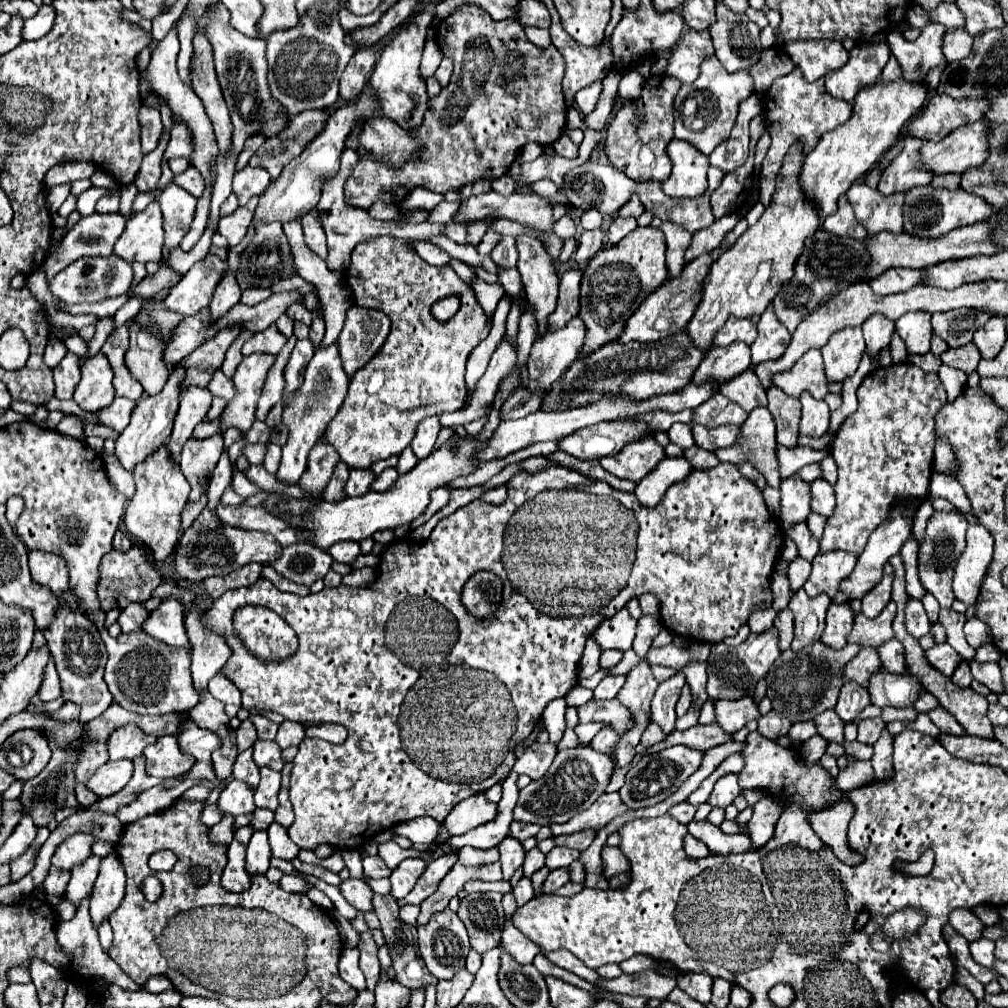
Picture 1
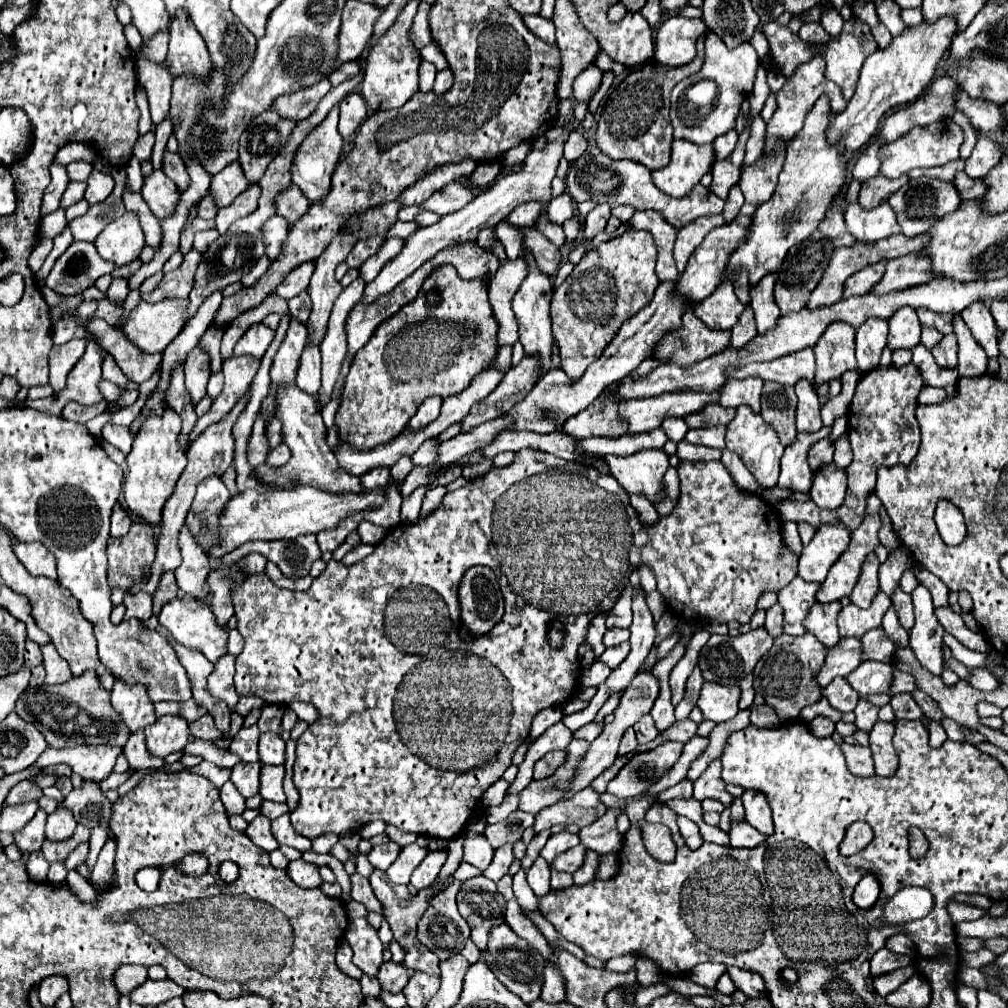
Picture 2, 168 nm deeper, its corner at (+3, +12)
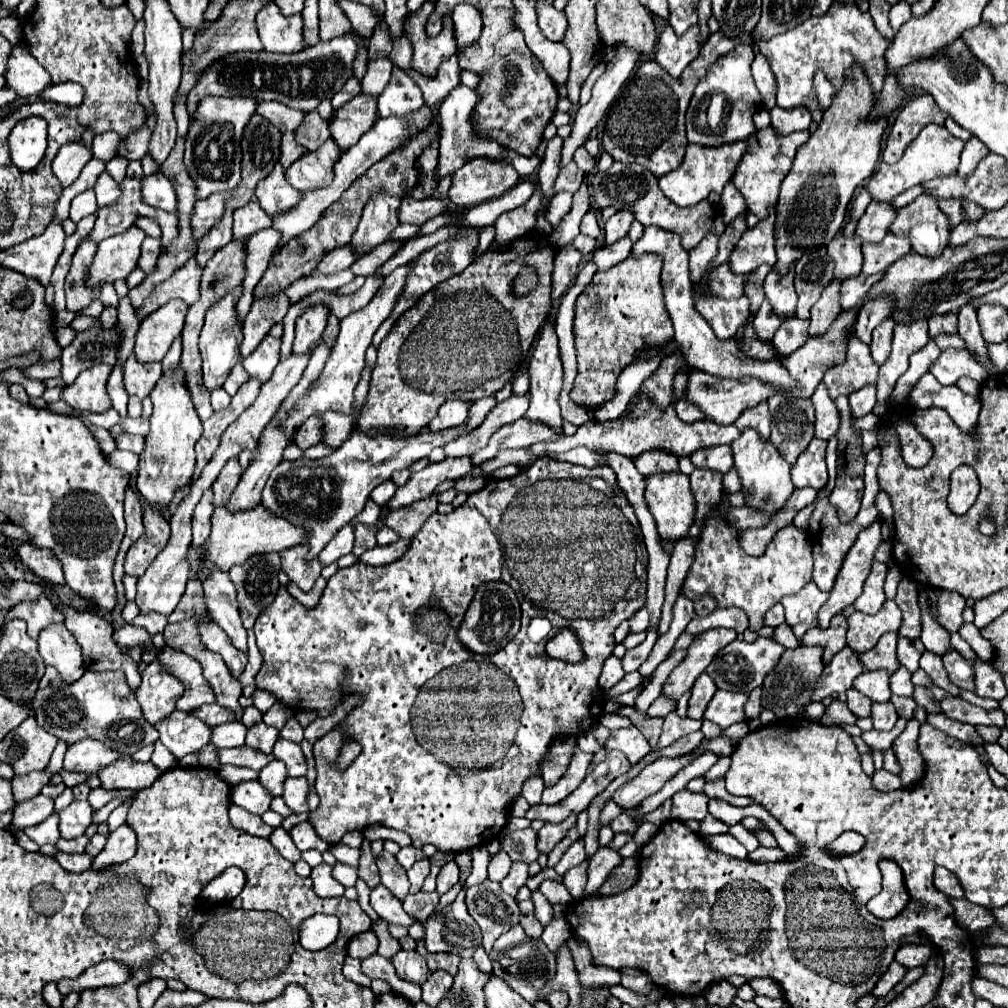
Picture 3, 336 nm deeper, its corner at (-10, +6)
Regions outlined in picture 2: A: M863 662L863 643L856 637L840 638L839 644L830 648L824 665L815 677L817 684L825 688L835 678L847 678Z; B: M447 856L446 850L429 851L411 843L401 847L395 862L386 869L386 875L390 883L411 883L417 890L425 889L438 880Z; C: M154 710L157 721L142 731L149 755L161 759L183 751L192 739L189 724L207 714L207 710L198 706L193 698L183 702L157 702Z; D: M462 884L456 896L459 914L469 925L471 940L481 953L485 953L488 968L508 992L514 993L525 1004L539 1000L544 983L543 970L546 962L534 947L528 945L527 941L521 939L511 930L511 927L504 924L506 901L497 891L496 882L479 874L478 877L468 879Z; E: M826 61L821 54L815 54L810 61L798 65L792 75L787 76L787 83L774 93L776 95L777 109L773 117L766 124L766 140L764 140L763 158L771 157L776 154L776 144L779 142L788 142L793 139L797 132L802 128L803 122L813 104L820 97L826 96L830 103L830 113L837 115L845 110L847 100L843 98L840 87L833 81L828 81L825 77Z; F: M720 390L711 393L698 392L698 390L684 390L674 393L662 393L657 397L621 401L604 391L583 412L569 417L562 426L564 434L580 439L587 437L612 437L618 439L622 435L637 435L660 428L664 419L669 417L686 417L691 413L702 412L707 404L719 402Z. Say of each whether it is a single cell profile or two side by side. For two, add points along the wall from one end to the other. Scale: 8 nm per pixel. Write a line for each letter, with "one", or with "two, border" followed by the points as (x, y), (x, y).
A: one
B: two, border (428, 849), (410, 874), (410, 882)
C: two, border (158, 717), (173, 714), (182, 716), (189, 723)
D: two, border (503, 924), (498, 924), (490, 931), (485, 952)
E: one
F: two, border (621, 401), (617, 406), (617, 413), (626, 423), (626, 433)

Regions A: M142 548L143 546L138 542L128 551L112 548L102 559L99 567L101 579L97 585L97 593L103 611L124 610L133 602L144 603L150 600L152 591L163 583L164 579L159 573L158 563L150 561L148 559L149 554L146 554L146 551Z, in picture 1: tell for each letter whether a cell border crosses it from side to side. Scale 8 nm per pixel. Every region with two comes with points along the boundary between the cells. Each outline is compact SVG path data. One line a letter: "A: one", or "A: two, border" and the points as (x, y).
A: one

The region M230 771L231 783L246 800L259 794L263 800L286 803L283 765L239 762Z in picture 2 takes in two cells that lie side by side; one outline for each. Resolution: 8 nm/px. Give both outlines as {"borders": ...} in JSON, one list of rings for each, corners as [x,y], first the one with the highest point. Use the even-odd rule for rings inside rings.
{"borders":[[[[239,762],[230,770],[231,783],[246,800],[259,793],[261,764]]],[[[261,764],[259,795],[263,800],[286,803],[283,790],[285,768],[283,765]]]]}

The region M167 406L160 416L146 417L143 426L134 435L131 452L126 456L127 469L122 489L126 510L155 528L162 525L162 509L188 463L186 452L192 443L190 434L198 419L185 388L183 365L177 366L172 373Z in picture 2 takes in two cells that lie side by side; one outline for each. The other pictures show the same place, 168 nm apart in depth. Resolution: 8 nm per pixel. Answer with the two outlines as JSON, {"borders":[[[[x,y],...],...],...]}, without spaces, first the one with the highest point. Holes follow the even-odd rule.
{"borders":[[[[183,365],[177,366],[172,373],[170,387],[167,392],[167,406],[179,415],[182,423],[182,429],[178,435],[179,446],[184,452],[189,450],[190,434],[195,427],[197,414],[194,406],[190,402],[190,396],[185,388]]],[[[165,408],[160,416],[146,417],[143,426],[134,435],[131,452],[126,456],[127,469],[124,474],[125,508],[149,525],[162,525],[162,509],[174,492],[177,480],[187,465],[186,452],[179,446],[178,435],[182,429],[179,415]]]]}

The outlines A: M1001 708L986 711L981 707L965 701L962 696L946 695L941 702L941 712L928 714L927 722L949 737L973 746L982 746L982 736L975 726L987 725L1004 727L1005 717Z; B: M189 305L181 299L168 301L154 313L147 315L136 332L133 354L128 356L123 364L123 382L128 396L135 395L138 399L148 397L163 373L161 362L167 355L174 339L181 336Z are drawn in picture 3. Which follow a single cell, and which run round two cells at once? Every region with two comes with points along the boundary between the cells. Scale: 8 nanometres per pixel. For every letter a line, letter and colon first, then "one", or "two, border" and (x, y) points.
A: two, border (941, 712), (956, 720), (968, 722), (974, 726)
B: two, border (133, 353), (140, 362), (160, 362)

